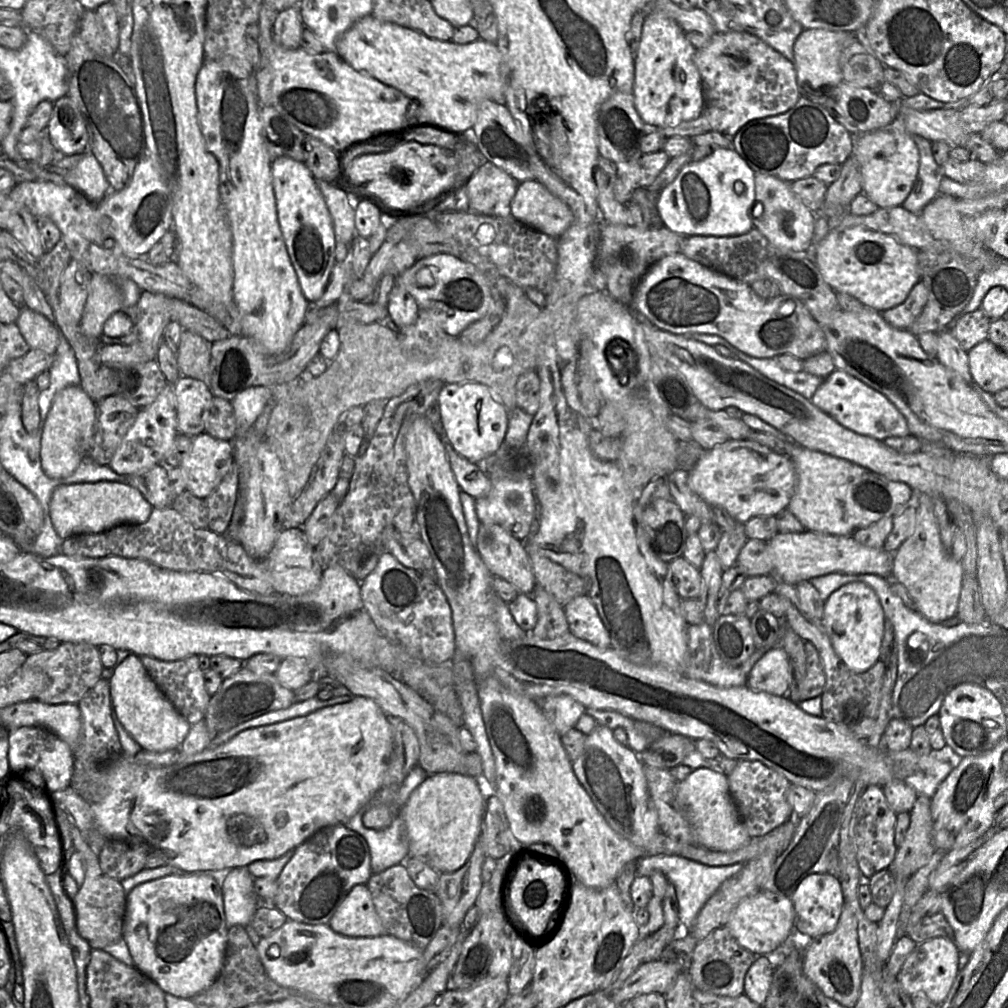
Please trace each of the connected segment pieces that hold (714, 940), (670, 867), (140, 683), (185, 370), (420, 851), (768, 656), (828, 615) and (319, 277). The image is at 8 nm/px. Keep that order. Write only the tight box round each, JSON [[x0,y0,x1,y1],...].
[[687,926,758,997],[636,854,744,931],[110,654,191,753],[173,329,211,387],[399,772,486,873],[747,645,793,696],[823,582,885,672],[271,157,336,304]]

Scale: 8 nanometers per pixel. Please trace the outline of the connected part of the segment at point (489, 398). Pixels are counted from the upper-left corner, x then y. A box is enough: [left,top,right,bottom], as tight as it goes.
[438,382,509,464]

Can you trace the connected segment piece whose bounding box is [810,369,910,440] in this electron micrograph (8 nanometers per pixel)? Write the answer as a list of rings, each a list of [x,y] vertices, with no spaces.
[[[835,369],[824,378],[810,401],[840,425],[859,434],[878,440],[910,434],[905,417],[886,396],[841,370]]]

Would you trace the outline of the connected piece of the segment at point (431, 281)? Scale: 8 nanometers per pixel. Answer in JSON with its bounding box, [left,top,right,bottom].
[395,254,492,337]

